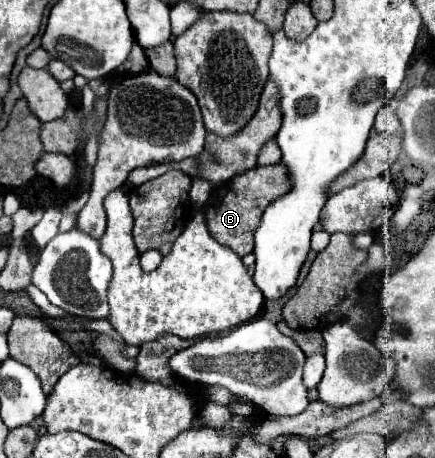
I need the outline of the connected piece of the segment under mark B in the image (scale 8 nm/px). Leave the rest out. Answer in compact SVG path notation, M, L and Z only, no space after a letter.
M284 164L276 166L258 166L252 168L234 180L226 182L222 188L216 188L206 202L206 220L210 234L224 246L230 246L238 256L246 256L254 250L254 232L260 224L264 208L276 198L290 192L290 176Z

